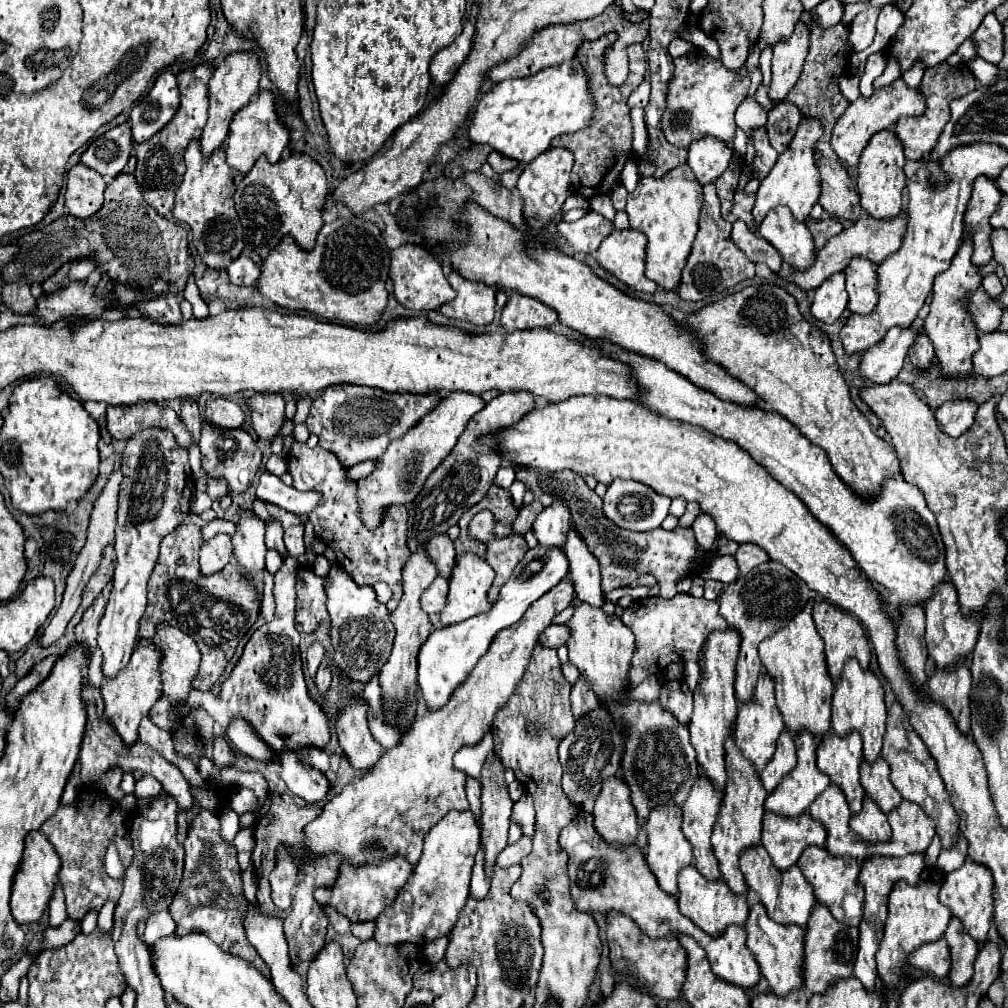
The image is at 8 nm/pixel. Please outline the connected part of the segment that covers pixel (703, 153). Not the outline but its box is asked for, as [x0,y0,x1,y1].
[688,135,732,185]

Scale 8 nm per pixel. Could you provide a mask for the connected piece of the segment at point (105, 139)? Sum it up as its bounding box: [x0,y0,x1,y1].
[80,123,132,177]

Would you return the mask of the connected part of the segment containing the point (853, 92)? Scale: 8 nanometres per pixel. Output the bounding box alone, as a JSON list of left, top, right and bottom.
[840,77,860,101]

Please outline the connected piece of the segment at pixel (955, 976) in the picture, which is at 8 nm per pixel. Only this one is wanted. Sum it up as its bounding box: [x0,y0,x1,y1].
[944,917,978,987]

